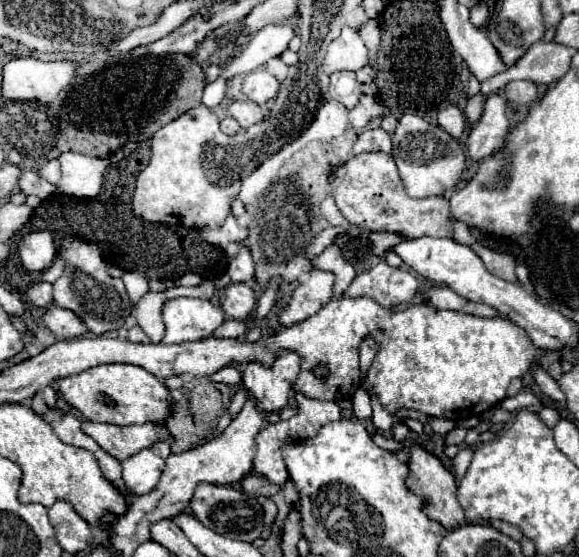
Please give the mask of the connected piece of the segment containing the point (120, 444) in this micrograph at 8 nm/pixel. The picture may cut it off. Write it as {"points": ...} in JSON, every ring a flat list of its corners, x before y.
{"points":[[85,422,85,434,89,434,107,454,117,458,119,462,135,456,137,452,151,448,159,440,173,444,175,438,169,434,165,424,145,422,141,426,115,426,115,424,97,424]]}

